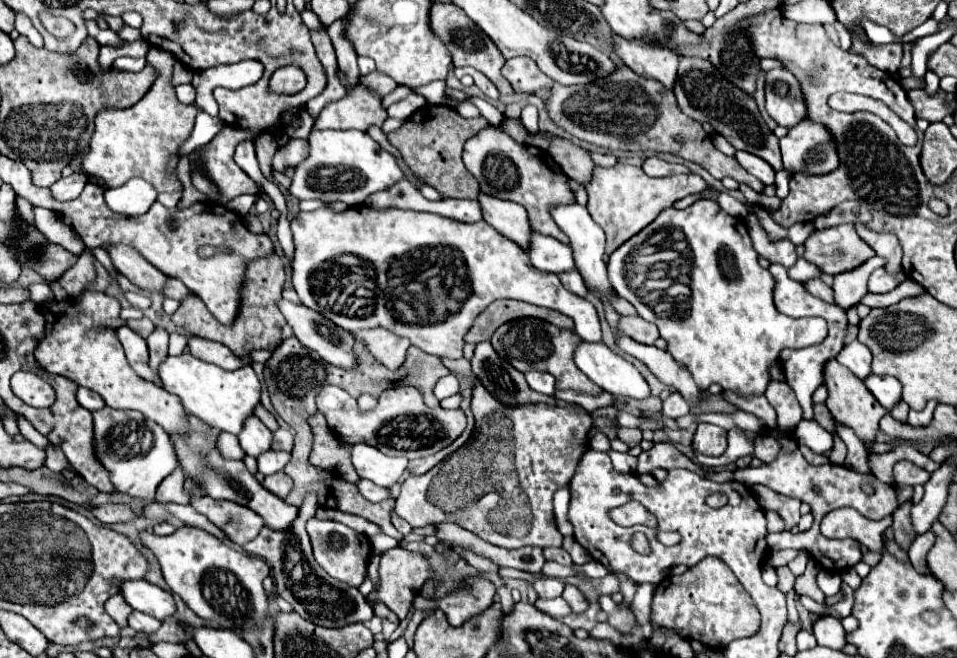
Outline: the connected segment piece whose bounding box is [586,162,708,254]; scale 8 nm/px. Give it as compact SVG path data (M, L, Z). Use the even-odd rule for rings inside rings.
M614 164L612 168L594 166L592 182L586 184L588 192L588 212L596 224L606 232L608 252L612 254L622 242L638 234L644 226L648 226L662 210L670 208L676 200L686 198L688 194L698 194L706 188L706 180L698 174L678 174L666 178L650 178L638 166Z

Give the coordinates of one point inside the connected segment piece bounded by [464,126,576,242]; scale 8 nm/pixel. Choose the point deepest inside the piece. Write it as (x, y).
(504, 169)

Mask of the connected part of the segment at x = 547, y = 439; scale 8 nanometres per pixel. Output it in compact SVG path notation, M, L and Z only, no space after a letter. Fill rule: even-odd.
M480 382L472 390L472 412L476 418L474 436L426 474L404 480L396 514L414 528L454 522L482 540L504 548L522 548L526 544L540 548L562 546L562 534L554 522L552 498L556 490L570 484L580 458L588 450L590 416L580 410L546 404L504 406ZM498 504L500 528L490 518Z

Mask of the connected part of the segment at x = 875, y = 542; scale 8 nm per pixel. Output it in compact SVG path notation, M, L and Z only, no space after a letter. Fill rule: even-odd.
M840 508L834 512L828 512L822 522L822 534L828 538L856 538L862 542L868 550L876 554L884 554L882 546L882 532L888 528L886 524L868 520L860 516L852 508Z

